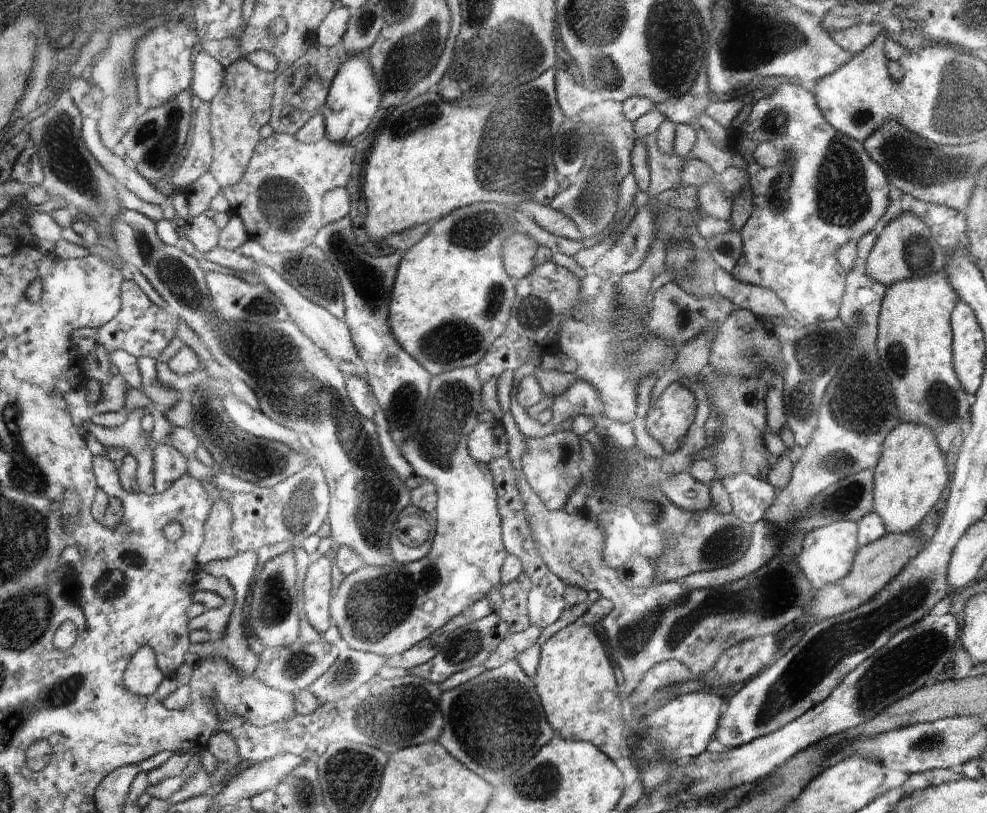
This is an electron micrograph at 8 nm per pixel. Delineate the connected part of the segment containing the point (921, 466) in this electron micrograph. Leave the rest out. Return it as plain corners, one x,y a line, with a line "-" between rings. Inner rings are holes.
901,422
898,428
894,428
885,440
885,451
882,452
881,462
873,470
876,474
873,510
882,517
888,533
908,533
908,530
916,528
924,520
924,516
932,510
932,506
938,502
944,488
948,486
946,462
940,450
936,450
936,441
934,433
927,426
904,422

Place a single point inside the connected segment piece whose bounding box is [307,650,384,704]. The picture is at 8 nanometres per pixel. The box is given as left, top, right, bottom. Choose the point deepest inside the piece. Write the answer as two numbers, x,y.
355,668

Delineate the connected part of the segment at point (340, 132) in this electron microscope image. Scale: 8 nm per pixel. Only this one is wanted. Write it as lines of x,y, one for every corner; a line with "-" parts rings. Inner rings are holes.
362,53
347,59
343,57
326,102
320,109
322,116
325,117
325,138
334,143
350,143
352,138
360,137
360,134
370,126
380,102
382,90
378,88
378,80
367,54

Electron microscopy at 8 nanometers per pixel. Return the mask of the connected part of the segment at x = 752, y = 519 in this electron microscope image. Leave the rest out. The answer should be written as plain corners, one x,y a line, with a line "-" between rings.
748,474
726,476
722,484
726,490
730,490
731,513
739,518
742,516
742,521
752,525
765,518
779,491
766,480
758,480

